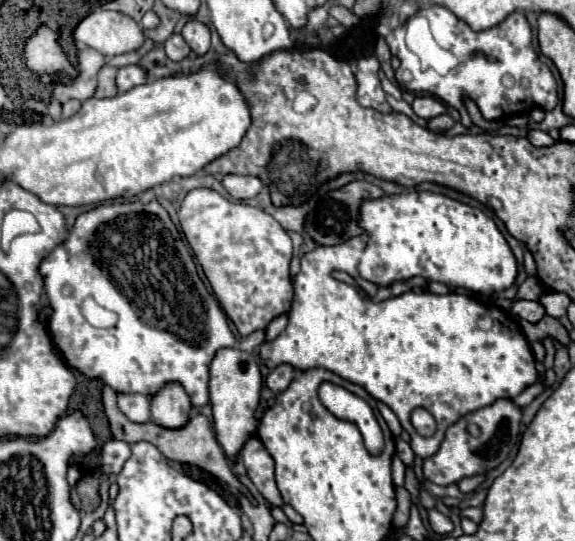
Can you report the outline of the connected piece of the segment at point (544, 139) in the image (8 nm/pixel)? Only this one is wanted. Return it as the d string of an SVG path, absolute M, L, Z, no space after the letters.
M529 130L527 138L529 138L531 144L537 146L537 148L541 148L541 146L551 146L551 144L555 142L555 140L553 140L547 132L543 132L543 130Z

